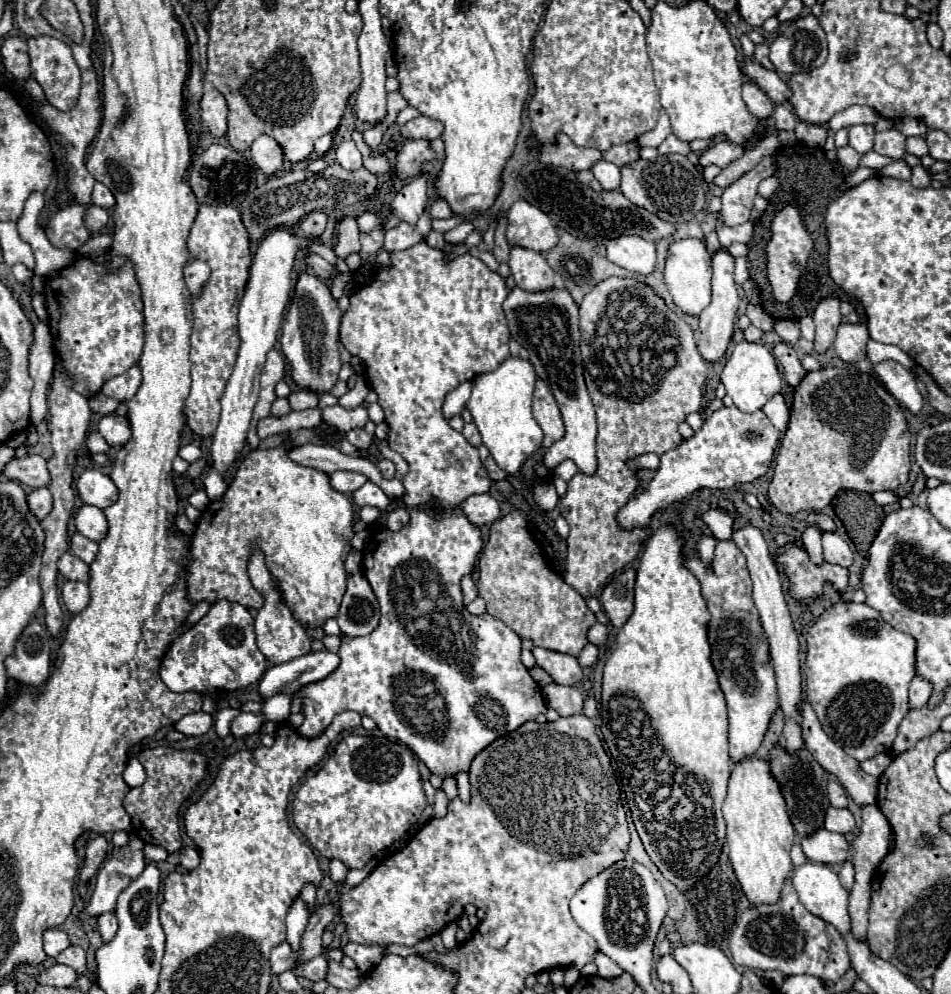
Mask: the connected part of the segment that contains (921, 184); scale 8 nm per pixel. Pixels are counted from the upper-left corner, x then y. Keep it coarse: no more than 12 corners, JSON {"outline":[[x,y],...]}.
{"outline":[[924,166],[912,168],[910,184],[926,188],[932,184]]}

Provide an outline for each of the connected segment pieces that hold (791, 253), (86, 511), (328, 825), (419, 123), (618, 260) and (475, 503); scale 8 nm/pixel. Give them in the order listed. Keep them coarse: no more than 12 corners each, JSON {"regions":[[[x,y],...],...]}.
{"regions":[[[794,206],[772,220],[768,280],[788,302],[814,248]],[[82,506],[76,528],[82,536],[100,542],[108,522],[100,508]],[[348,734],[292,802],[328,860],[364,868],[426,804],[406,744]],[[418,116],[400,128],[410,140],[434,140],[444,126]],[[638,236],[606,244],[606,258],[628,272],[650,274],[656,246]],[[474,494],[460,510],[476,526],[500,518],[500,504],[490,494]]]}

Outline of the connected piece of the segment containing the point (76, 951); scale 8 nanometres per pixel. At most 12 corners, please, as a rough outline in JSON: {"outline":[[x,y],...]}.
{"outline":[[68,946],[56,962],[86,972],[86,952],[82,946]]}

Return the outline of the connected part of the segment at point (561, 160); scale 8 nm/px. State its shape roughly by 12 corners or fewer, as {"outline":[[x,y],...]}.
{"outline":[[566,134],[540,148],[544,164],[580,172],[602,152],[580,148]]}

